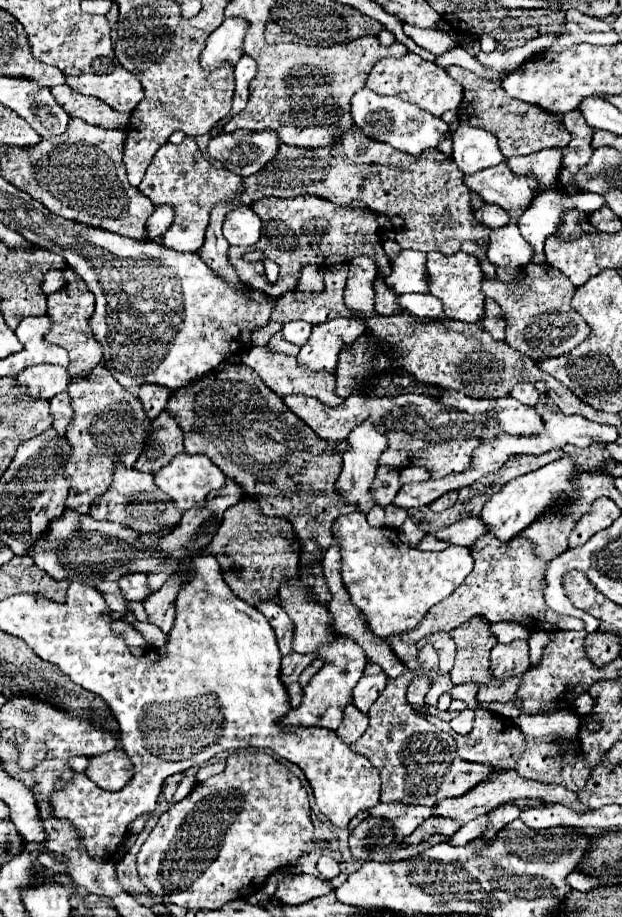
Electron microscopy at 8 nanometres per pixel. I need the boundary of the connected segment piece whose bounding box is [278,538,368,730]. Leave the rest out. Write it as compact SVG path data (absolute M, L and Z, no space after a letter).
M308 538L308 542L300 542L300 544L302 544L300 566L298 566L300 576L284 580L280 584L278 596L280 596L280 606L284 608L284 612L288 612L290 620L296 626L292 648L296 652L312 652L312 654L316 654L316 658L324 658L324 666L304 688L302 704L296 710L290 710L282 722L288 728L292 728L292 726L322 726L322 728L338 730L338 726L342 722L342 712L348 704L352 704L352 690L354 690L356 682L360 680L368 660L366 660L366 654L360 644L356 644L356 642L352 642L352 638L344 638L344 634L336 634L332 630L332 614L330 614L328 606L318 602L314 598L314 594L302 584L302 570L308 566L318 566L324 550L320 550L320 546L316 546L314 538Z

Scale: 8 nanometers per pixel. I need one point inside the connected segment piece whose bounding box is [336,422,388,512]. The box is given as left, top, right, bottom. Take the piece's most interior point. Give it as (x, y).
(366, 444)

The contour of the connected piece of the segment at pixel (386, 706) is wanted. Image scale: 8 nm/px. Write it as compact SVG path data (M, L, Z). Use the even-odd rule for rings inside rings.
M410 671L406 676L388 680L382 696L368 710L368 730L350 748L366 756L372 766L378 768L382 780L382 802L434 806L444 798L466 794L478 782L486 780L494 768L476 762L464 762L456 754L454 738L448 732L432 726L424 716L416 714L406 700L406 688L415 673Z

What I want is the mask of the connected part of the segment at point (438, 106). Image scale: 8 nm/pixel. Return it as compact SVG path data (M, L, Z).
M408 52L404 58L384 58L368 74L366 86L380 96L398 96L422 110L442 116L446 110L456 110L462 102L462 86L448 76L448 72L434 62L422 60L418 54Z

